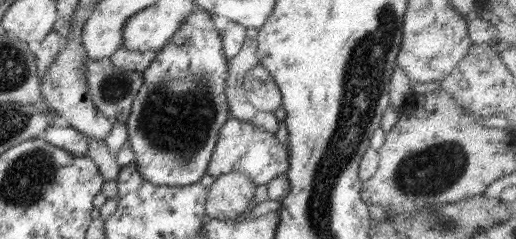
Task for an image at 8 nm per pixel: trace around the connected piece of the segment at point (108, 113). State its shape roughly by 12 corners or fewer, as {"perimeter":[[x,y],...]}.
{"perimeter":[[109,57],[84,65],[96,109],[126,126],[142,74]]}

